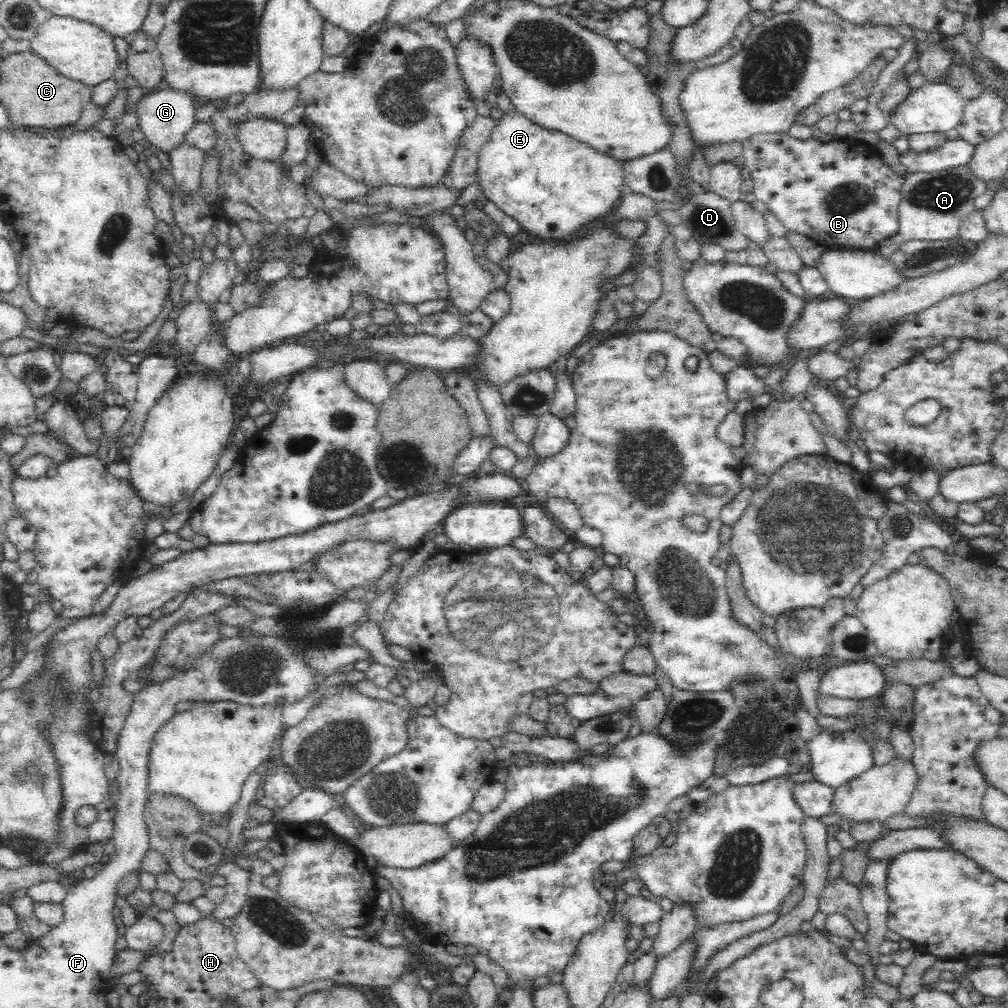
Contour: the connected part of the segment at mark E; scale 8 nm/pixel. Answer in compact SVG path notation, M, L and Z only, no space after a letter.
M518 110L504 112L477 156L477 180L485 200L518 220L524 236L562 240L582 226L604 217L621 198L625 186L622 162L558 130L536 124Z

